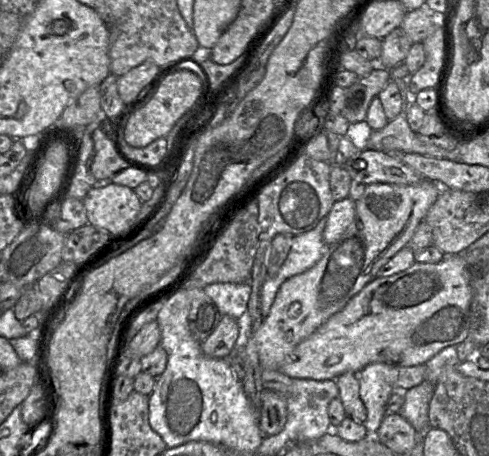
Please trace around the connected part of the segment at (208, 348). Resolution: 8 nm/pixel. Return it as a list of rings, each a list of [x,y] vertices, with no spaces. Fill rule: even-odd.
[[[223,315],[214,332],[201,343],[204,355],[226,359],[230,356],[240,337],[237,319]]]

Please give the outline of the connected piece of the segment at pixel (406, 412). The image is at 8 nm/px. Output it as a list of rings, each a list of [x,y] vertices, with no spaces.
[[[422,382],[420,385],[404,391],[404,404],[400,415],[418,431],[426,432],[429,424],[429,407],[434,394],[435,382]]]

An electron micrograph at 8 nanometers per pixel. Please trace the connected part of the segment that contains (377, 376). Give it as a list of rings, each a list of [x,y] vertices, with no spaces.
[[[376,362],[355,373],[359,382],[359,396],[367,410],[363,425],[369,437],[376,433],[385,417],[387,401],[396,391],[399,368],[392,364]]]

